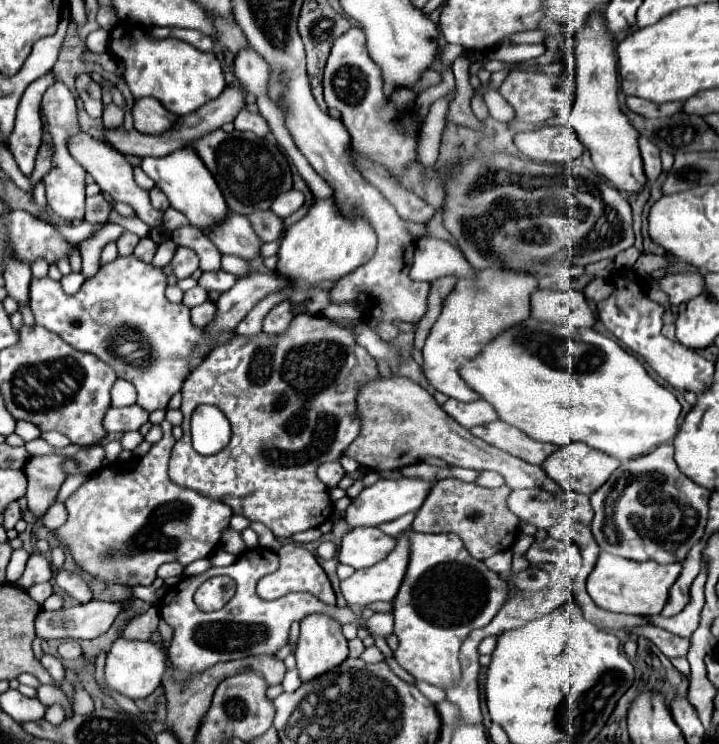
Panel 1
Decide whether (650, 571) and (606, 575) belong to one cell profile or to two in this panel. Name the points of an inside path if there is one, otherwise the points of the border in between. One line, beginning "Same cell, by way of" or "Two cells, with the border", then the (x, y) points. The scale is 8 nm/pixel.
Same cell, by way of (627, 572)

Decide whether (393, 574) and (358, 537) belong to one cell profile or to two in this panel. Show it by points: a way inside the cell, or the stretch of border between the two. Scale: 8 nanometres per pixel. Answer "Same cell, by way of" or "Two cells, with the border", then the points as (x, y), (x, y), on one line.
Two cells, with the border (356, 569), (370, 568), (371, 566), (377, 564), (377, 562), (380, 562), (383, 558), (386, 558), (391, 553), (391, 550), (395, 549), (395, 537)

